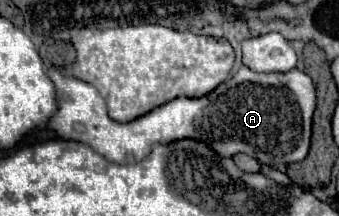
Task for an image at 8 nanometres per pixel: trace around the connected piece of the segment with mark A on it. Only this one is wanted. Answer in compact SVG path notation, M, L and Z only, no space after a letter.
M242 66L232 78L222 82L214 92L202 98L176 98L170 100L168 104L162 104L160 108L148 112L146 116L140 116L128 124L120 124L110 120L106 112L106 102L100 96L100 92L78 78L68 78L56 68L48 70L50 80L54 82L56 88L56 102L58 102L58 114L50 118L48 128L56 132L56 136L64 140L76 140L82 144L88 144L94 148L98 154L108 158L110 162L118 164L134 164L140 162L150 154L152 144L156 142L172 142L180 138L194 138L210 148L214 148L220 156L232 156L238 152L244 152L248 156L254 156L260 164L292 164L292 162L302 162L308 154L310 148L310 136L312 136L312 114L316 110L316 92L314 84L308 78L308 74L300 70L290 70L284 74L258 74L246 66Z

